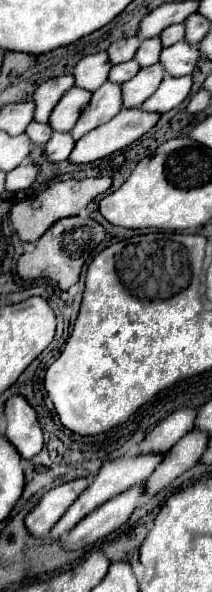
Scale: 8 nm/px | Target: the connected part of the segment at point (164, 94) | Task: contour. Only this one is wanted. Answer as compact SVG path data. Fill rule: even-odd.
M166 75L158 87L158 91L148 97L140 107L144 111L158 111L158 113L166 113L174 107L178 107L192 89L192 75L186 77L170 77Z

